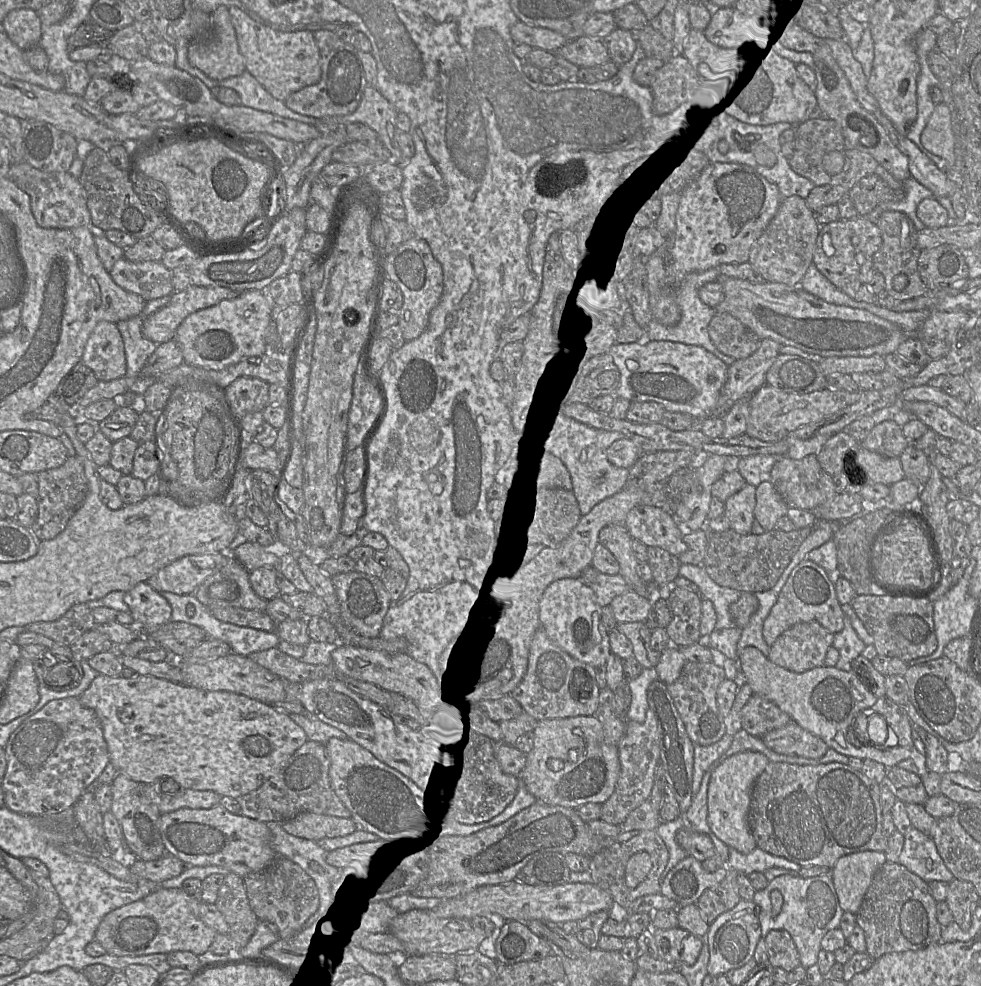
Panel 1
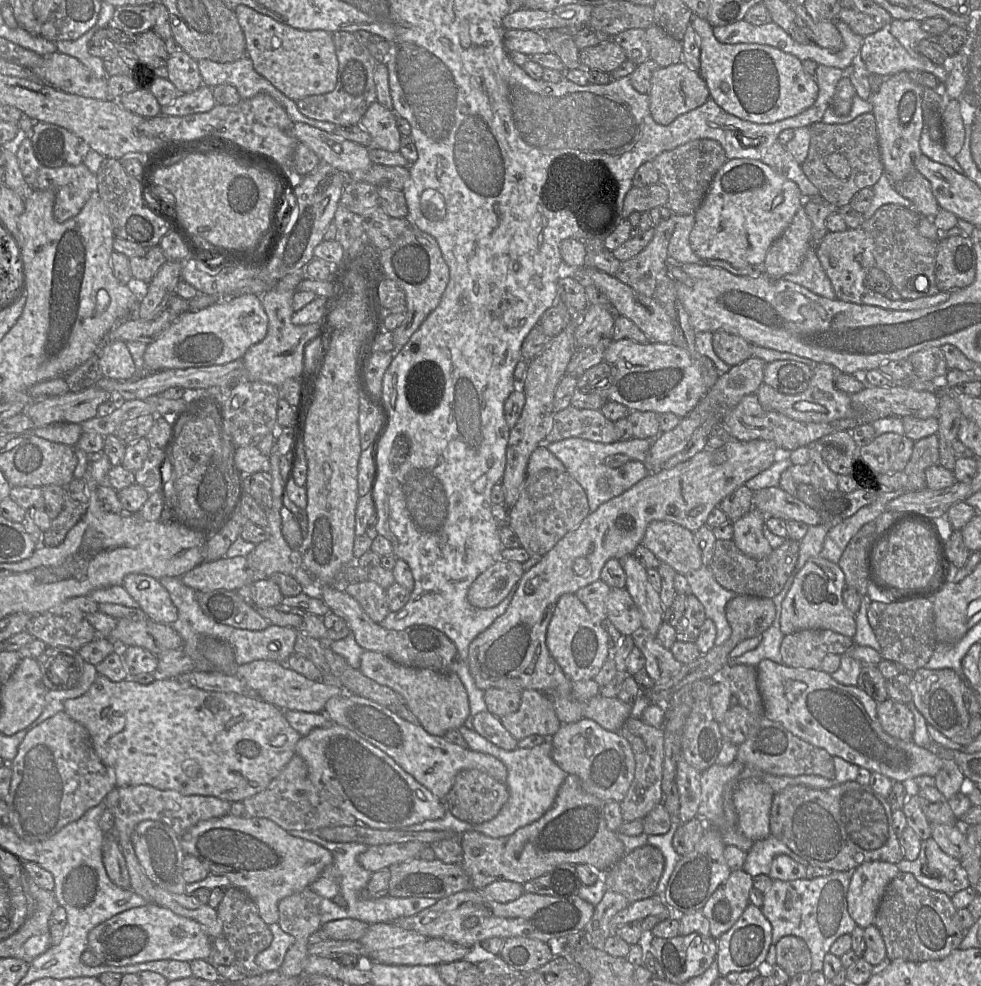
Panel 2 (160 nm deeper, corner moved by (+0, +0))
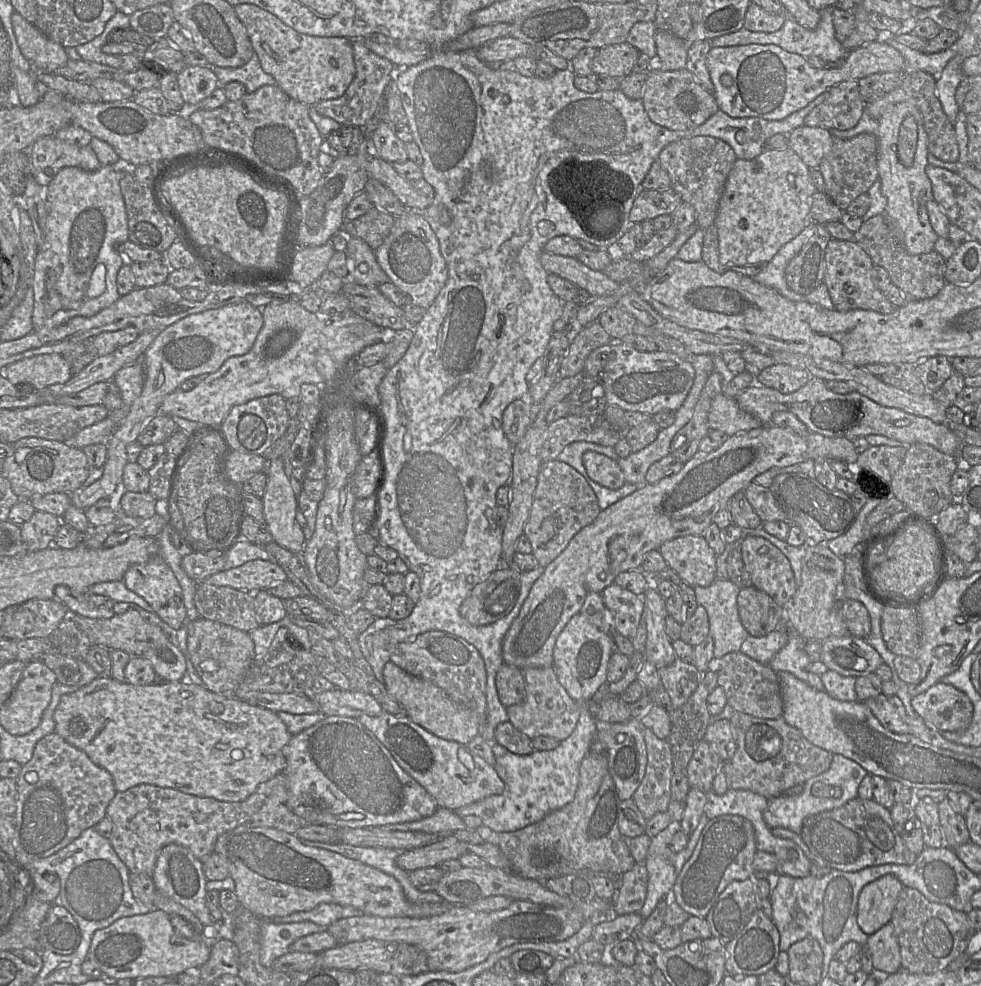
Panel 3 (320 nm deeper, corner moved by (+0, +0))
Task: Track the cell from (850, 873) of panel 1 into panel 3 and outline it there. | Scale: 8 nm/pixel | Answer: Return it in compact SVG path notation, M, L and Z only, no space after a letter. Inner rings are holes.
M893 874L883 875L863 887L858 898L857 923L867 935L890 922L903 887Z

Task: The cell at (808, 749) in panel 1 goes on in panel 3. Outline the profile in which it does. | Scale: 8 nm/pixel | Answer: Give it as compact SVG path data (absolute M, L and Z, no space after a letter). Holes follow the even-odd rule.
M735 711L730 722L737 748L732 758L721 765L729 789L748 790L771 799L830 768L833 754L809 742L782 716L762 719Z

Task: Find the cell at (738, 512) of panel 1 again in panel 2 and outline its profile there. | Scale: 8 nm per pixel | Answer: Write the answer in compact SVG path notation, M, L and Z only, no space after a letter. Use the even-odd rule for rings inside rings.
M753 508L743 517L732 522L734 543L744 554L754 559L763 559L773 551L763 534L765 520L766 517Z

